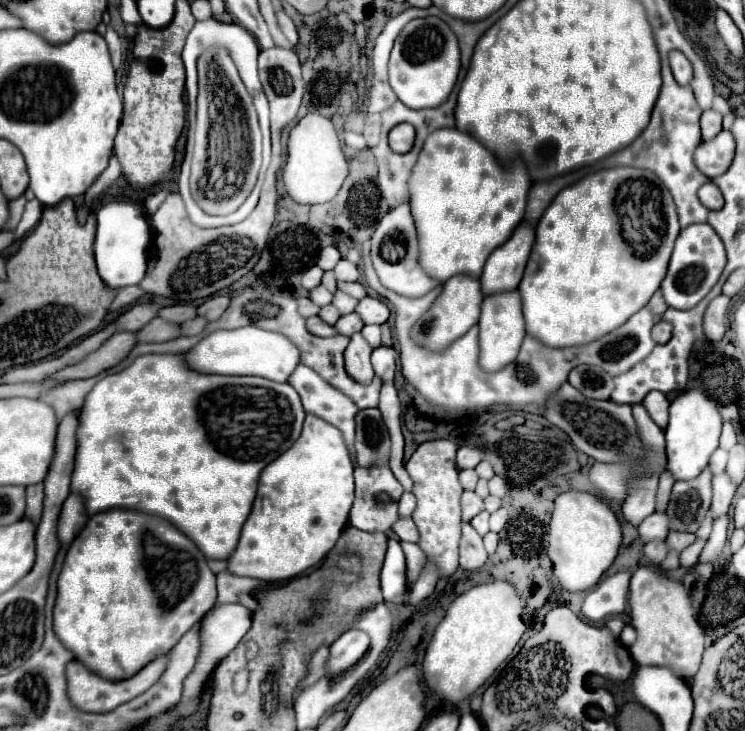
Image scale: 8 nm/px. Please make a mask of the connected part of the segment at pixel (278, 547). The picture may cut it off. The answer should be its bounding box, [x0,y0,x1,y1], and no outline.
[228,414,354,584]

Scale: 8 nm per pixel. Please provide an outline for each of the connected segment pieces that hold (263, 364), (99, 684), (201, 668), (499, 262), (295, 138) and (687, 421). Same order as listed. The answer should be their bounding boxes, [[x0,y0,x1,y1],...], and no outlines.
[[186,326,300,382],[68,654,168,712],[182,604,252,702],[480,222,534,296],[284,114,348,204],[666,388,722,480]]

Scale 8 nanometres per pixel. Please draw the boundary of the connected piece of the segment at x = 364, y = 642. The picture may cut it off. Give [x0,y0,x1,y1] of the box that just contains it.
[326,630,370,678]

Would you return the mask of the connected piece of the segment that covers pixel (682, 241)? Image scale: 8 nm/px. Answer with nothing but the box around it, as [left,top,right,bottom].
[662,224,726,310]

